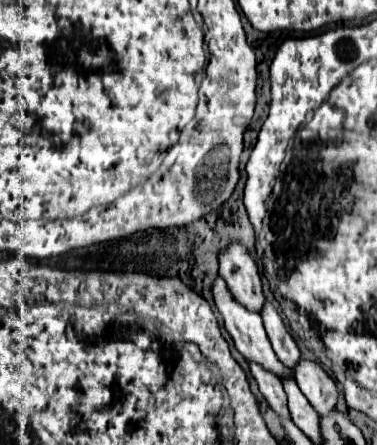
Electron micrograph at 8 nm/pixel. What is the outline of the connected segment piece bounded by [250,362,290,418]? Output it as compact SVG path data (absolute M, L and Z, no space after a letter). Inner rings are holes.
M254 362L250 364L250 372L258 382L258 388L262 392L262 396L266 398L266 402L272 406L272 410L280 416L280 418L290 418L288 414L288 406L286 406L286 392L280 384L280 378L276 378L272 372L264 370L262 366L256 366Z

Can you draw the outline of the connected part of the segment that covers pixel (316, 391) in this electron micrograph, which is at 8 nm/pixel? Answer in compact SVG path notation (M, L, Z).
M300 358L300 362L294 366L294 376L298 388L304 392L304 396L308 398L308 402L314 406L318 414L324 416L336 406L338 388L320 364Z

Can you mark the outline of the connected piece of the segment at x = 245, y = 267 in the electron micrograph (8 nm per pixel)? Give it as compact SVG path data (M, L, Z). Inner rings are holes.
M232 242L220 250L220 276L226 280L232 296L246 308L260 312L264 306L258 266L242 242Z

